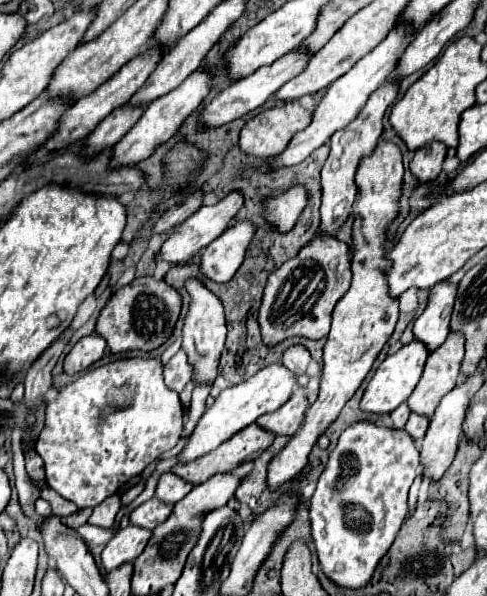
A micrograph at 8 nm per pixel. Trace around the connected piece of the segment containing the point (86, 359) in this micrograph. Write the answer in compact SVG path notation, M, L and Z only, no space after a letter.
M97 333L87 335L75 343L75 347L65 357L65 373L75 375L97 363L105 355L105 339Z

